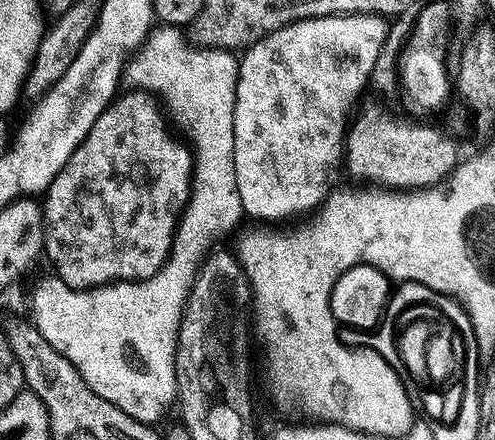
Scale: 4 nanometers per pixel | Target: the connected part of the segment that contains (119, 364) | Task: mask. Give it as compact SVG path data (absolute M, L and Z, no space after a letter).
M158 27L153 30L141 42L138 54L134 58L129 58L128 64L124 69L124 81L130 85L135 85L135 90L142 90L144 87L150 86L153 89L158 89L158 92L166 93L169 97L170 121L175 126L180 126L189 130L190 136L194 138L196 143L196 159L192 162L192 180L190 182L190 197L186 200L185 208L182 210L178 224L174 231L174 246L170 249L170 256L160 266L155 273L150 277L141 279L133 279L131 281L115 281L108 285L99 285L96 289L73 289L71 293L66 293L66 297L58 297L58 329L39 329L40 335L44 335L44 339L48 339L48 343L52 343L52 347L60 355L64 355L64 359L68 359L72 363L72 367L76 367L76 371L80 371L80 375L84 379L84 383L88 383L88 387L92 387L92 391L96 391L96 395L100 395L100 399L108 399L116 407L120 407L126 415L131 415L134 419L146 424L155 424L162 413L175 402L178 396L178 371L176 369L176 353L178 351L178 332L182 327L182 313L186 310L186 300L190 298L190 289L194 286L194 278L197 277L198 271L202 268L203 261L206 260L212 247L210 244L218 237L218 232L225 227L229 221L234 221L240 217L242 213L242 204L240 203L240 191L236 187L236 167L234 166L234 104L236 103L236 83L238 82L238 62L239 58L235 56L229 49L199 47L193 40L186 37L181 28L178 27Z

